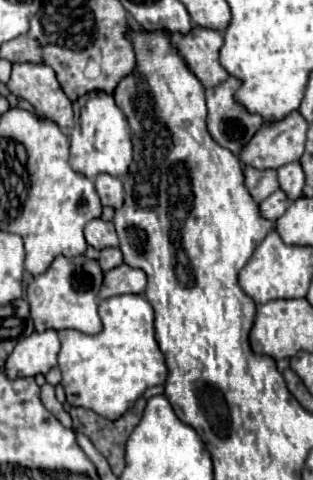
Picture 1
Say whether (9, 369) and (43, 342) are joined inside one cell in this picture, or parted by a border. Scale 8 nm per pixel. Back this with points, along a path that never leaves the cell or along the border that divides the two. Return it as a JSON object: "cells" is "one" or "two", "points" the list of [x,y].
{"cells":"one","points":[[24,359],[36,340]]}

